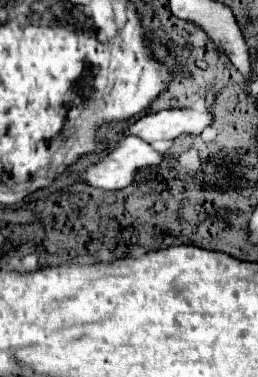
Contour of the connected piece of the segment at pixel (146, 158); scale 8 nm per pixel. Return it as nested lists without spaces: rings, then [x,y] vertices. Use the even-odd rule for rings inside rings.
[[[121,137],[101,161],[89,165],[83,181],[99,189],[123,189],[133,183],[135,173],[149,165],[159,165],[161,153],[137,137]]]

